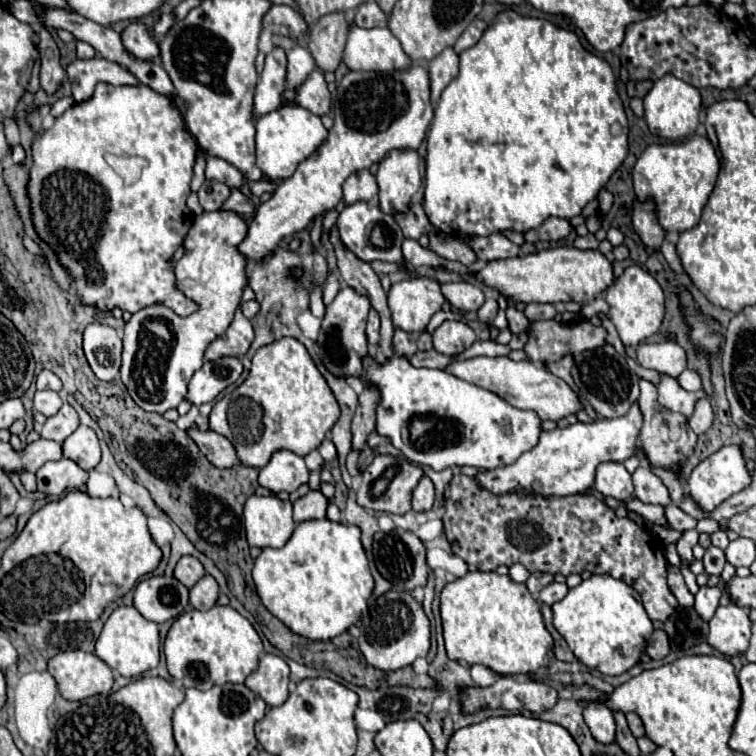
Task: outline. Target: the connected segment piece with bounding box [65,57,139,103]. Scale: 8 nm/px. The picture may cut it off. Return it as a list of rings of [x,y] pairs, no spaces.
[[[93,57],[87,61],[77,59],[65,71],[73,85],[73,97],[77,103],[89,99],[95,85],[101,81],[111,85],[139,85],[135,75],[131,75],[125,67],[119,67],[119,63],[111,63],[103,57]]]

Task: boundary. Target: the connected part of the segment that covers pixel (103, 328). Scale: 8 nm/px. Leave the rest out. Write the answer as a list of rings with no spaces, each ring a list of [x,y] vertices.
[[[89,323],[83,331],[83,351],[101,381],[113,381],[121,367],[121,339],[105,323]]]

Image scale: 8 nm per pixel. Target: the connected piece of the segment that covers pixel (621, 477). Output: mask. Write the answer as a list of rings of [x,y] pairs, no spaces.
[[[607,461],[597,467],[595,485],[599,493],[605,497],[615,497],[619,501],[627,501],[633,495],[633,481],[631,473],[619,461]]]

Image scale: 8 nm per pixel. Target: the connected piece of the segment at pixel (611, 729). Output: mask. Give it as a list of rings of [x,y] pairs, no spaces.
[[[591,701],[583,709],[583,717],[585,717],[585,723],[589,725],[593,737],[599,743],[615,741],[615,719],[613,719],[613,711],[607,705],[603,705],[599,701]]]

